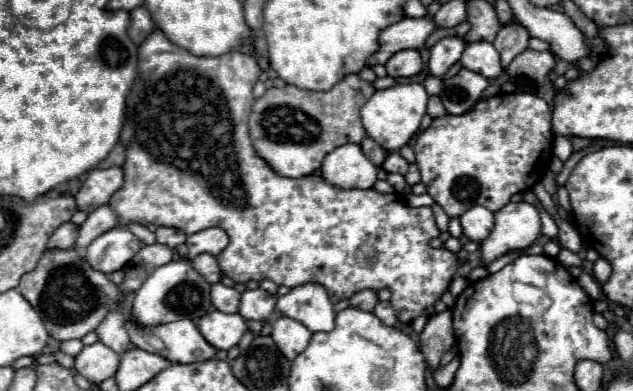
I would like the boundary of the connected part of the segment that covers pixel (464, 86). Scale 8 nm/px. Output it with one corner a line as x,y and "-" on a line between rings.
461,69
455,77
443,81
441,101
451,115
465,113
485,91
489,81
469,69

